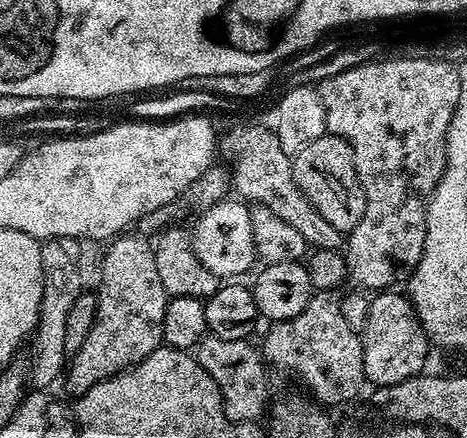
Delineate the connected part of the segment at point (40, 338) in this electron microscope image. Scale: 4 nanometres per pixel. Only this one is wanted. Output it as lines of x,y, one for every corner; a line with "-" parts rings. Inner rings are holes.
44,240
39,245
41,270
43,271
43,297
39,311
39,326
30,341
30,344
32,343
31,372
29,368
29,384
35,390
50,389
50,384
58,376
60,379
64,375
65,318
69,318
69,309
85,290
83,276
79,273
79,268
75,265
75,260
67,248
70,247
61,240

